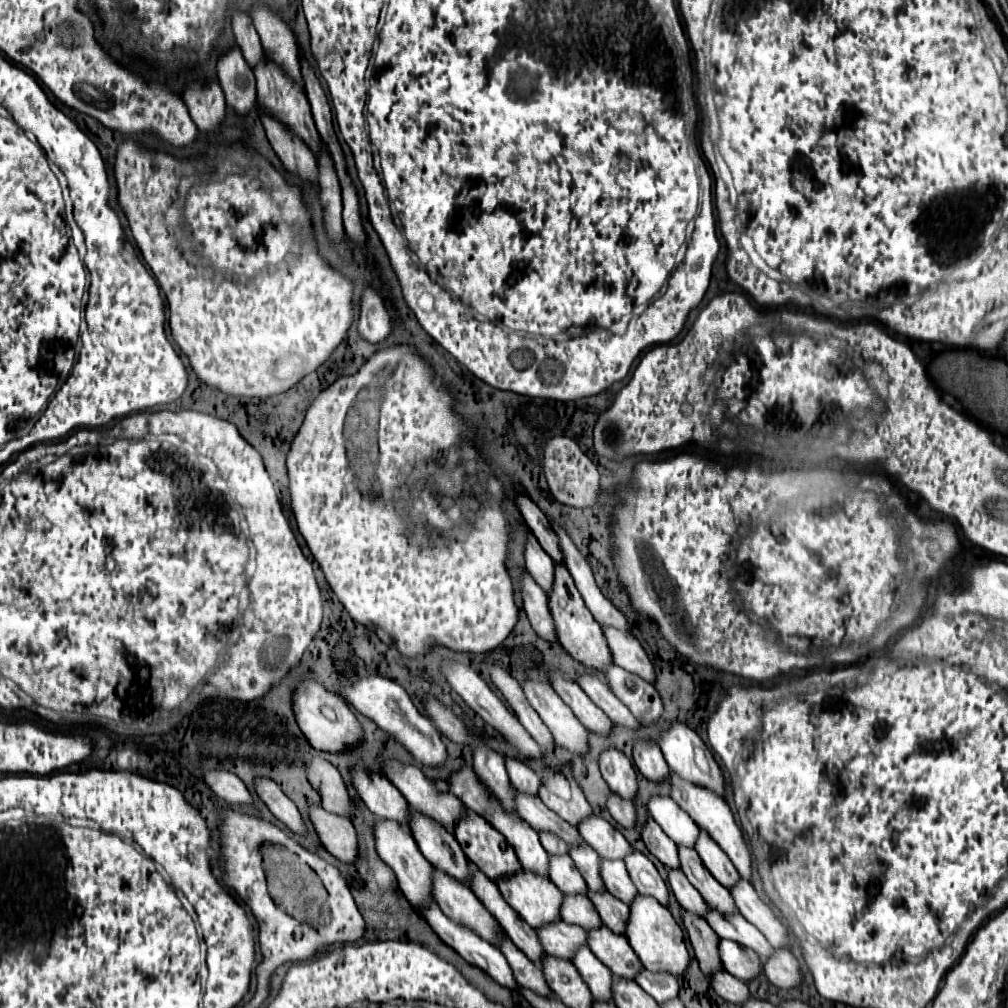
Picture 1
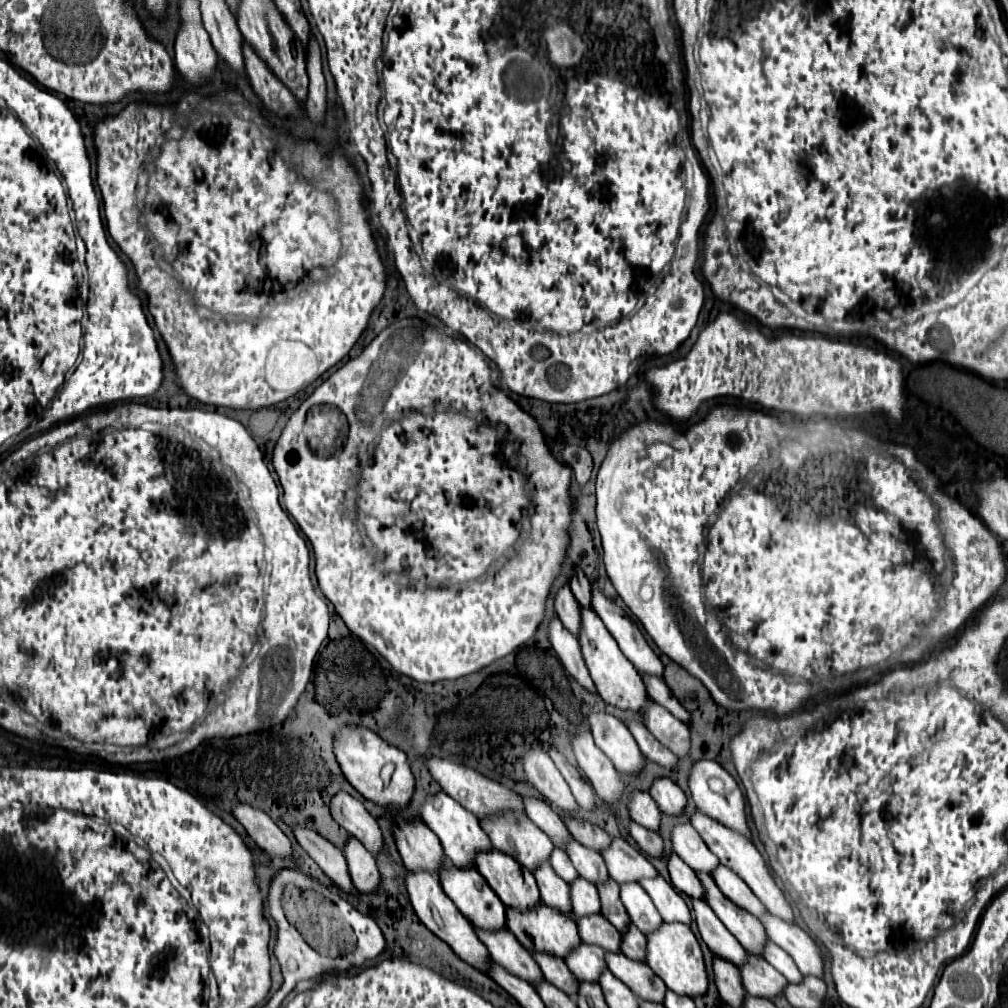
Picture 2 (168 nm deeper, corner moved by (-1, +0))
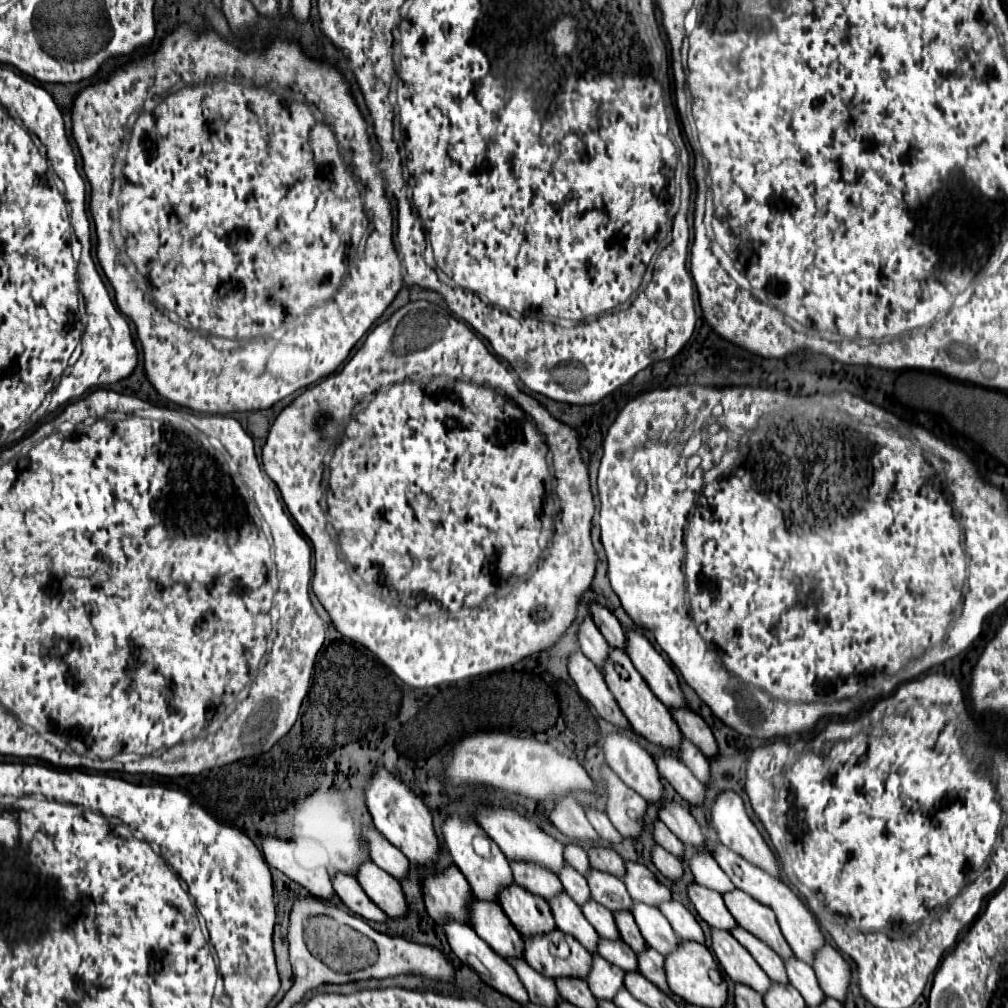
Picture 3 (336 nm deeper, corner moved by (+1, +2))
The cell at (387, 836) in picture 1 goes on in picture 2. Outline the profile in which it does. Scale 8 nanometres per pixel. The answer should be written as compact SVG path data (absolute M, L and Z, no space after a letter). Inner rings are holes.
M407 869L405 871L405 887L407 887L411 905L419 917L419 921L429 931L433 931L439 939L443 939L465 963L483 971L483 959L489 959L487 949L483 947L483 943L479 943L475 939L475 931L471 931L471 925L465 919L465 915L455 907L455 903L441 889L439 877L433 877L433 873L429 873L429 871L409 871Z

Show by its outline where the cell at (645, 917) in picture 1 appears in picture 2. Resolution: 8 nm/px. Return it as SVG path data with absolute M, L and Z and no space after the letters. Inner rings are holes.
M661 923L659 929L647 933L647 959L645 963L655 971L663 983L679 995L703 995L707 991L707 973L703 963L701 947L689 929L683 923Z

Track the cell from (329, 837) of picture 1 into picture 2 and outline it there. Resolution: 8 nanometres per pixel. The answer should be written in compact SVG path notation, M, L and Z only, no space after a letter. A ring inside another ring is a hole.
M347 837L343 855L345 855L347 867L349 867L353 885L363 893L373 893L379 885L379 871L377 871L373 855L355 837Z

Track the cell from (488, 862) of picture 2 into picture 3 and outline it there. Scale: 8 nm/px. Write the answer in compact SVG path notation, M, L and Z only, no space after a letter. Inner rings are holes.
M511 885L501 891L499 903L523 937L537 937L557 929L549 903L541 897L533 897L519 885Z

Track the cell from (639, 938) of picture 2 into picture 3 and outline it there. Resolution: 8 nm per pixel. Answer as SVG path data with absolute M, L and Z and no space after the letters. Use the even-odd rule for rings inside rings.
M647 947L643 953L637 955L637 959L639 959L639 971L641 971L641 975L647 977L649 981L653 981L653 985L657 985L657 987L659 987L663 993L667 993L679 1007L683 1007L685 1001L683 1001L681 997L673 995L671 989L669 989L669 985L667 985L665 965L663 965L663 963L665 963L665 957L659 955L655 949Z

